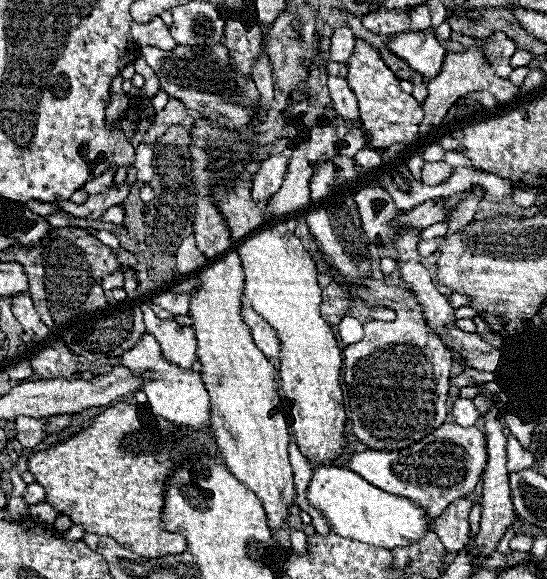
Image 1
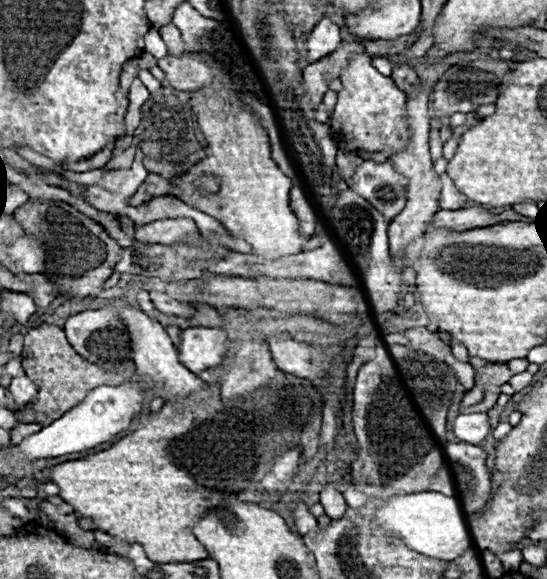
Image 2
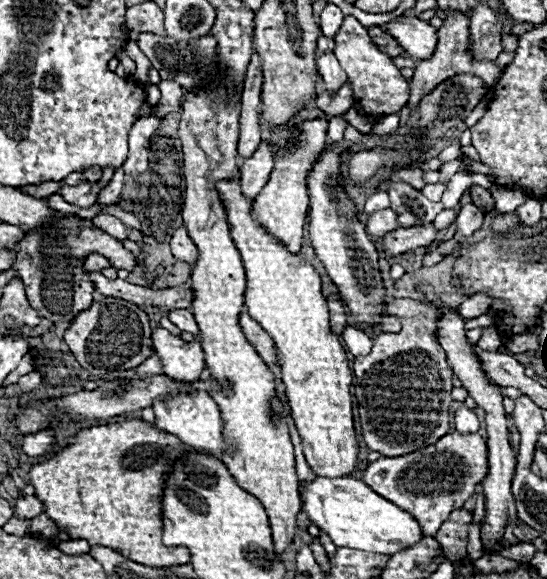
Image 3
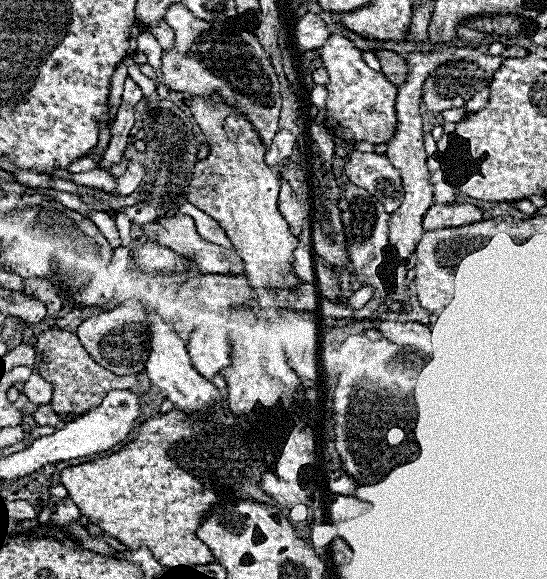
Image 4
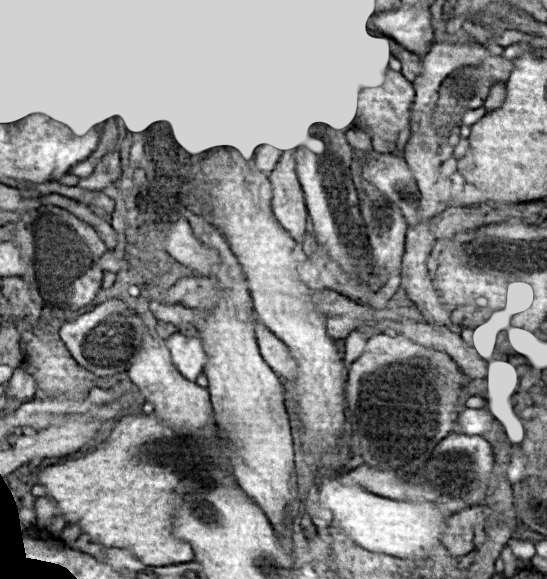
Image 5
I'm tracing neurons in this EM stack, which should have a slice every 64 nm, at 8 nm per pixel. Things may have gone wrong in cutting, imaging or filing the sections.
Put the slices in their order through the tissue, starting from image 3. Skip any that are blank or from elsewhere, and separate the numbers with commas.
3, 1, 5, 4, 2

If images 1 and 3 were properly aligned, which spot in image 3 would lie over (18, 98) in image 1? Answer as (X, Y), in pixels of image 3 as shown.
(13, 87)

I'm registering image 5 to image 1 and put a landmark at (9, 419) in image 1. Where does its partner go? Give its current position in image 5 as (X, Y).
(16, 434)

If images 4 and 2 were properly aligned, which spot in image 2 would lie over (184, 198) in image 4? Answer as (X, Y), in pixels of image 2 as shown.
(185, 199)

